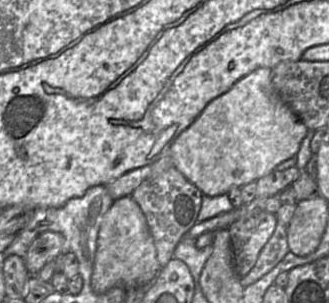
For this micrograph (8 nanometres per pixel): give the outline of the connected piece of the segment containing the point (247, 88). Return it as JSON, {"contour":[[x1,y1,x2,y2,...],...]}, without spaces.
{"contour":[[259,68,238,81,227,93,209,103,196,120,172,143,169,154,174,167,204,195,227,194,232,187,247,183,274,171,275,167,297,155,308,128,286,105,272,84,272,69]]}

